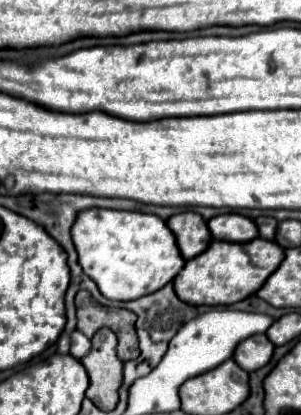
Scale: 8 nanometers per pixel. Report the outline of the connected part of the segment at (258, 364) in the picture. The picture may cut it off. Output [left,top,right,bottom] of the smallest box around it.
[234,335,274,373]

